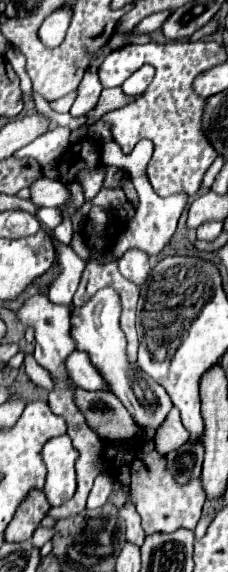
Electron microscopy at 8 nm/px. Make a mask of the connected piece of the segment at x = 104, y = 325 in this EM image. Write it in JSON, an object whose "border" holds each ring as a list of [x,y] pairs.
{"border":[[[114,288],[98,290],[86,304],[72,308],[72,340],[76,342],[76,350],[88,352],[92,366],[100,372],[100,376],[112,386],[112,392],[120,398],[126,410],[132,414],[140,428],[158,428],[164,422],[168,410],[172,410],[172,402],[168,394],[156,380],[138,370],[136,364],[128,362],[126,356],[126,336],[120,328],[120,296]]]}

